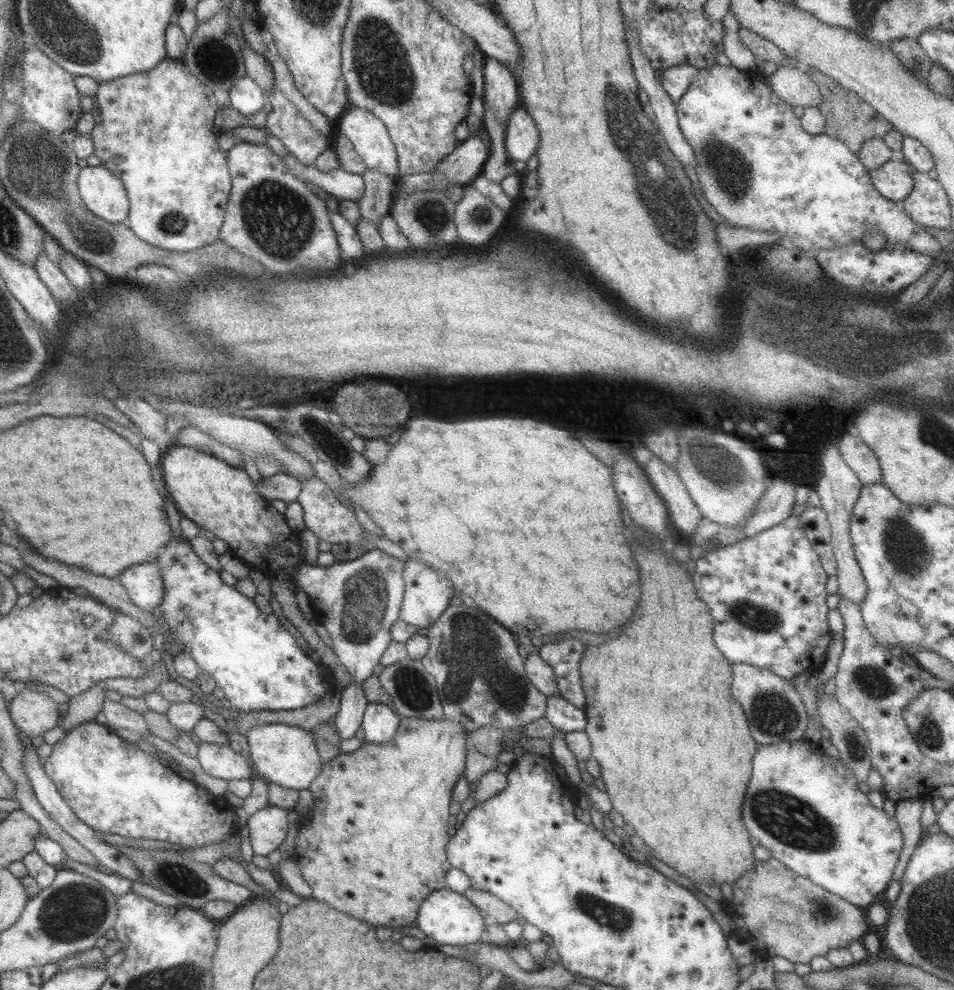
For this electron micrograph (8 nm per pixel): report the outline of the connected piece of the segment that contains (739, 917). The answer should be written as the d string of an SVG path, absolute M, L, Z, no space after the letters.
M769 857L766 861L756 861L753 870L743 873L743 876L732 884L732 899L721 900L719 903L723 912L735 922L735 940L747 944L747 948L751 948L753 953L763 952L771 957L782 956L794 964L808 964L813 956L823 956L829 950L845 948L853 940L861 941L869 930L864 907L855 906L807 878L798 876L777 859Z

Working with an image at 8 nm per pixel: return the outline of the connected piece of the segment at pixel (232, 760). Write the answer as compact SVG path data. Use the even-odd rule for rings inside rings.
M201 741L196 753L201 769L214 779L251 780L255 774L247 758L234 752L228 745L210 744Z

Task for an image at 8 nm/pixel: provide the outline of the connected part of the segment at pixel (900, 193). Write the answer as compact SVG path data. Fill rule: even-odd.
M895 156L881 166L867 170L867 175L879 195L887 200L900 203L911 192L913 170L910 164Z

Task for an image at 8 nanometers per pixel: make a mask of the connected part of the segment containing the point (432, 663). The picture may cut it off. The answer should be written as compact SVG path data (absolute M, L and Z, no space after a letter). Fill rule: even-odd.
M460 604L447 606L443 614L427 627L427 652L420 663L425 671L433 676L437 694L446 719L459 722L466 731L493 725L503 730L516 729L545 714L545 695L539 692L525 674L524 658L519 655L515 634L498 623L492 616L481 612L480 608L471 608Z

